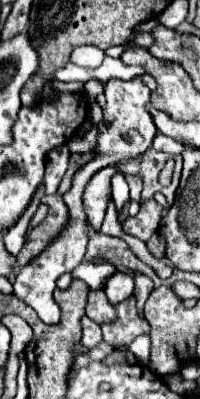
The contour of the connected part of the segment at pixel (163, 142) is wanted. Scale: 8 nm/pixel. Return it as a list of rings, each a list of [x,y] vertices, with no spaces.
[[[156,134],[156,140],[152,144],[154,150],[160,150],[160,152],[168,152],[168,154],[182,154],[184,152],[184,146],[180,142],[176,142],[174,138],[170,136],[164,136],[164,134]]]

